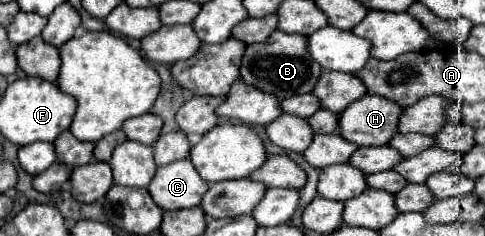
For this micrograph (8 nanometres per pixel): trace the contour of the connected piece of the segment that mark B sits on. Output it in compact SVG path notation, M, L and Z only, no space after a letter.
M274 31L266 43L248 45L244 57L240 61L240 79L264 93L276 95L280 101L292 95L310 93L322 73L322 67L314 63L306 49L304 35L288 35L282 31Z

